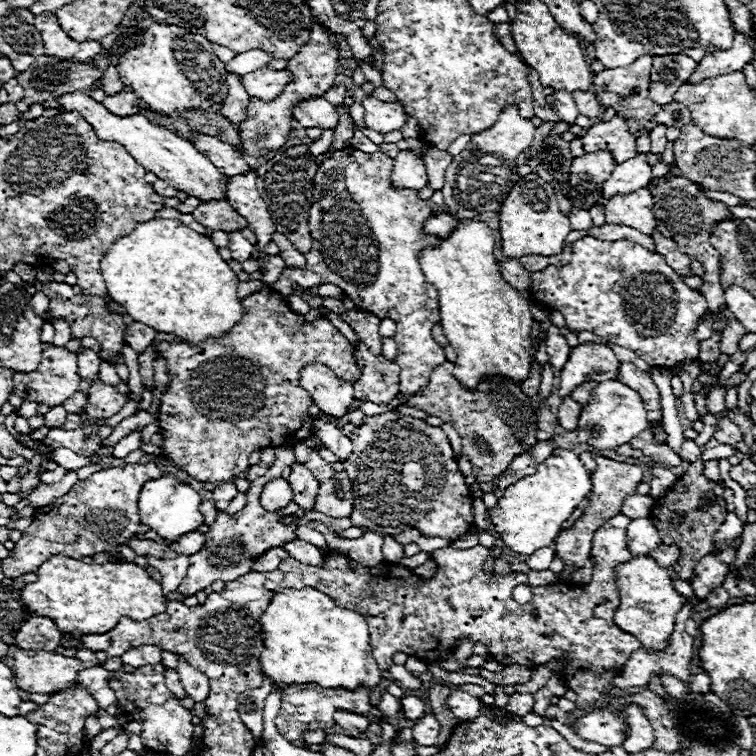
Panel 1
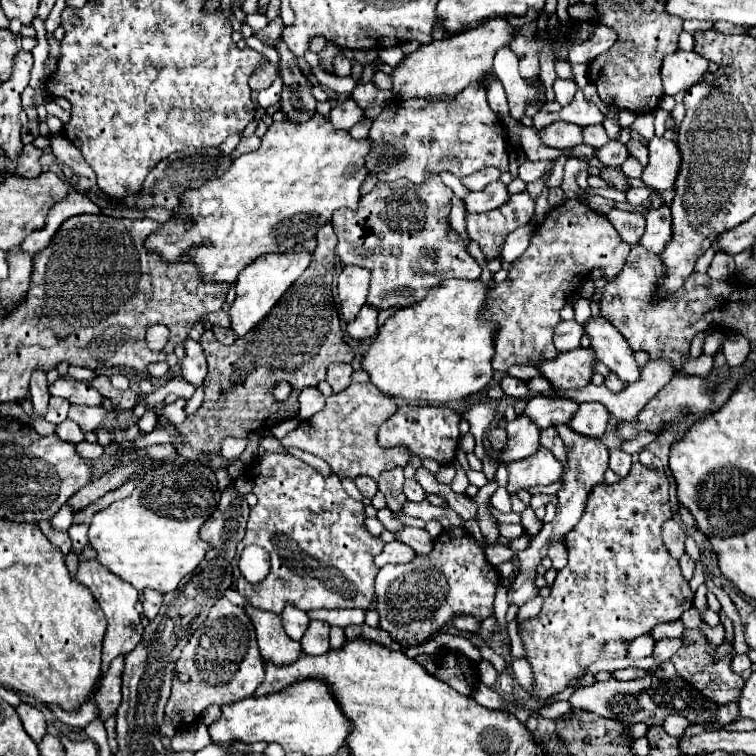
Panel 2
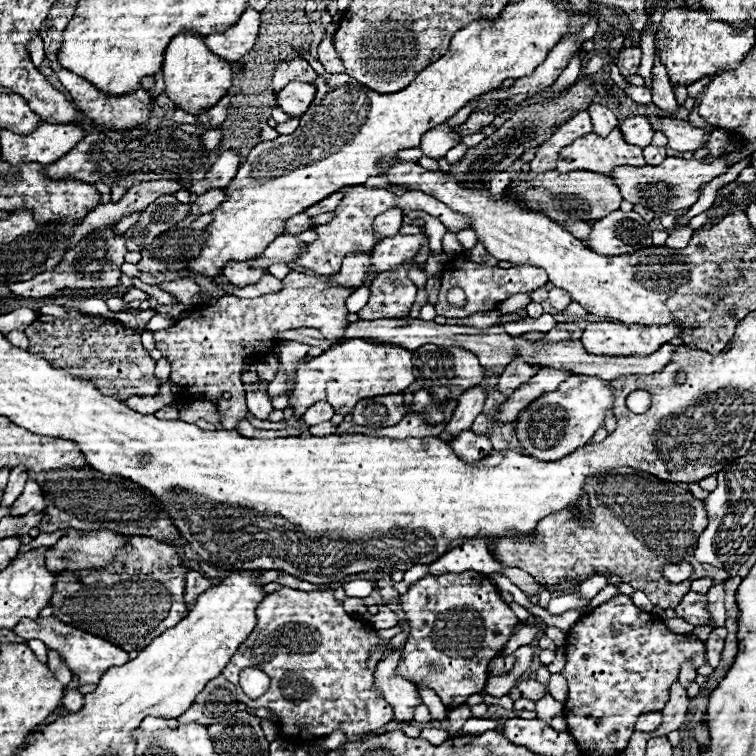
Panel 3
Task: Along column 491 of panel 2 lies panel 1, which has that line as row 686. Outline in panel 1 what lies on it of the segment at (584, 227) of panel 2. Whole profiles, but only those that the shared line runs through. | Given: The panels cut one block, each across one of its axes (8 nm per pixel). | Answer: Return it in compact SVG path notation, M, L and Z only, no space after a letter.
M318 684L286 686L284 694L282 694L282 708L276 716L276 728L288 742L292 742L294 746L306 748L304 742L302 742L302 734L306 730L324 730L324 728L334 726L332 714L336 710L348 710L348 712L354 712L354 714L368 716L372 712L372 708L374 706L370 704L366 690L360 690L360 692L348 692L348 690L342 690L342 688L330 688L328 690L328 688L322 688Z

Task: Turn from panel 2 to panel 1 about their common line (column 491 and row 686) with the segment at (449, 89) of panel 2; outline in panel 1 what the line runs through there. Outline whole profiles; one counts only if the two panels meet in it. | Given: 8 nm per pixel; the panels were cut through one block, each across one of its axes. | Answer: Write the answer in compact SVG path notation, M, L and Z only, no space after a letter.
M18 650L14 654L14 674L16 684L30 694L54 694L76 684L76 674L80 672L80 662L76 658L66 658L62 654L44 650Z

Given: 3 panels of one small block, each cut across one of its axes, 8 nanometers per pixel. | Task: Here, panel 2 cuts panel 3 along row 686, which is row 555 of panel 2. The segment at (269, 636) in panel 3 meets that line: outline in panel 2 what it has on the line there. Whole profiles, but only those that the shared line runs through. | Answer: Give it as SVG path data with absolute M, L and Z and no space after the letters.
M264 452L264 454L258 456L258 460L252 464L252 468L248 470L248 476L250 476L250 480L252 480L252 494L258 498L258 504L256 504L254 508L250 508L250 520L248 520L246 536L244 536L242 544L238 544L238 558L240 558L240 552L244 550L244 546L256 544L256 546L264 548L264 550L270 554L270 564L272 564L268 578L264 578L262 582L256 582L256 584L248 582L248 580L240 574L238 564L234 566L234 576L236 576L236 580L238 580L238 586L236 586L236 588L238 588L238 592L240 592L242 596L248 598L248 604L250 604L250 606L256 606L256 608L260 608L260 610L276 612L276 614L282 612L282 608L284 608L286 602L298 606L298 608L304 610L304 612L316 610L316 608L362 608L362 610L368 610L370 604L372 604L372 600L374 600L374 578L376 578L376 574L378 574L378 566L374 564L374 556L384 550L384 540L378 538L378 536L372 536L372 534L366 530L366 526L364 526L364 518L366 518L366 514L364 514L364 504L352 500L352 498L342 490L340 478L338 478L336 474L324 476L324 474L320 474L316 468L308 466L308 464L302 462L302 460L296 460L296 458L290 456L290 454Z

